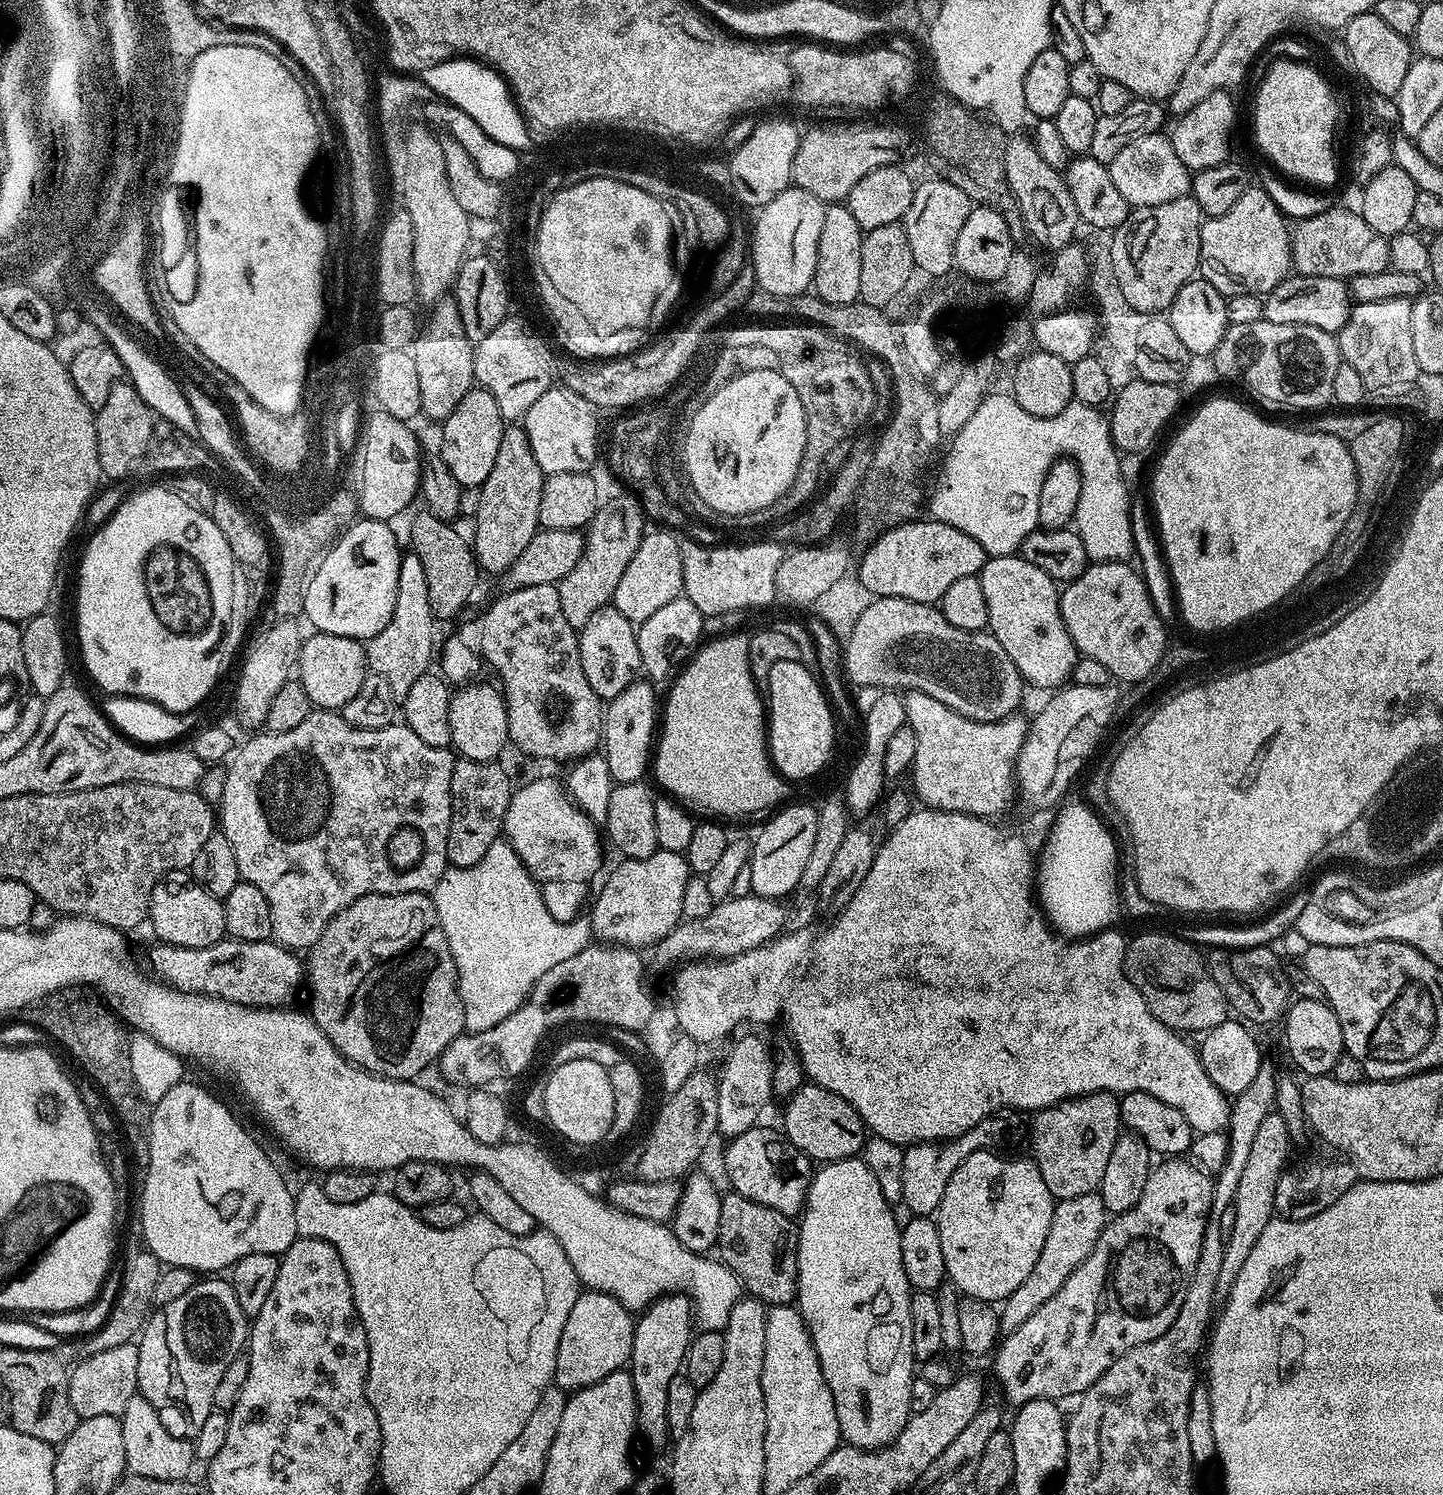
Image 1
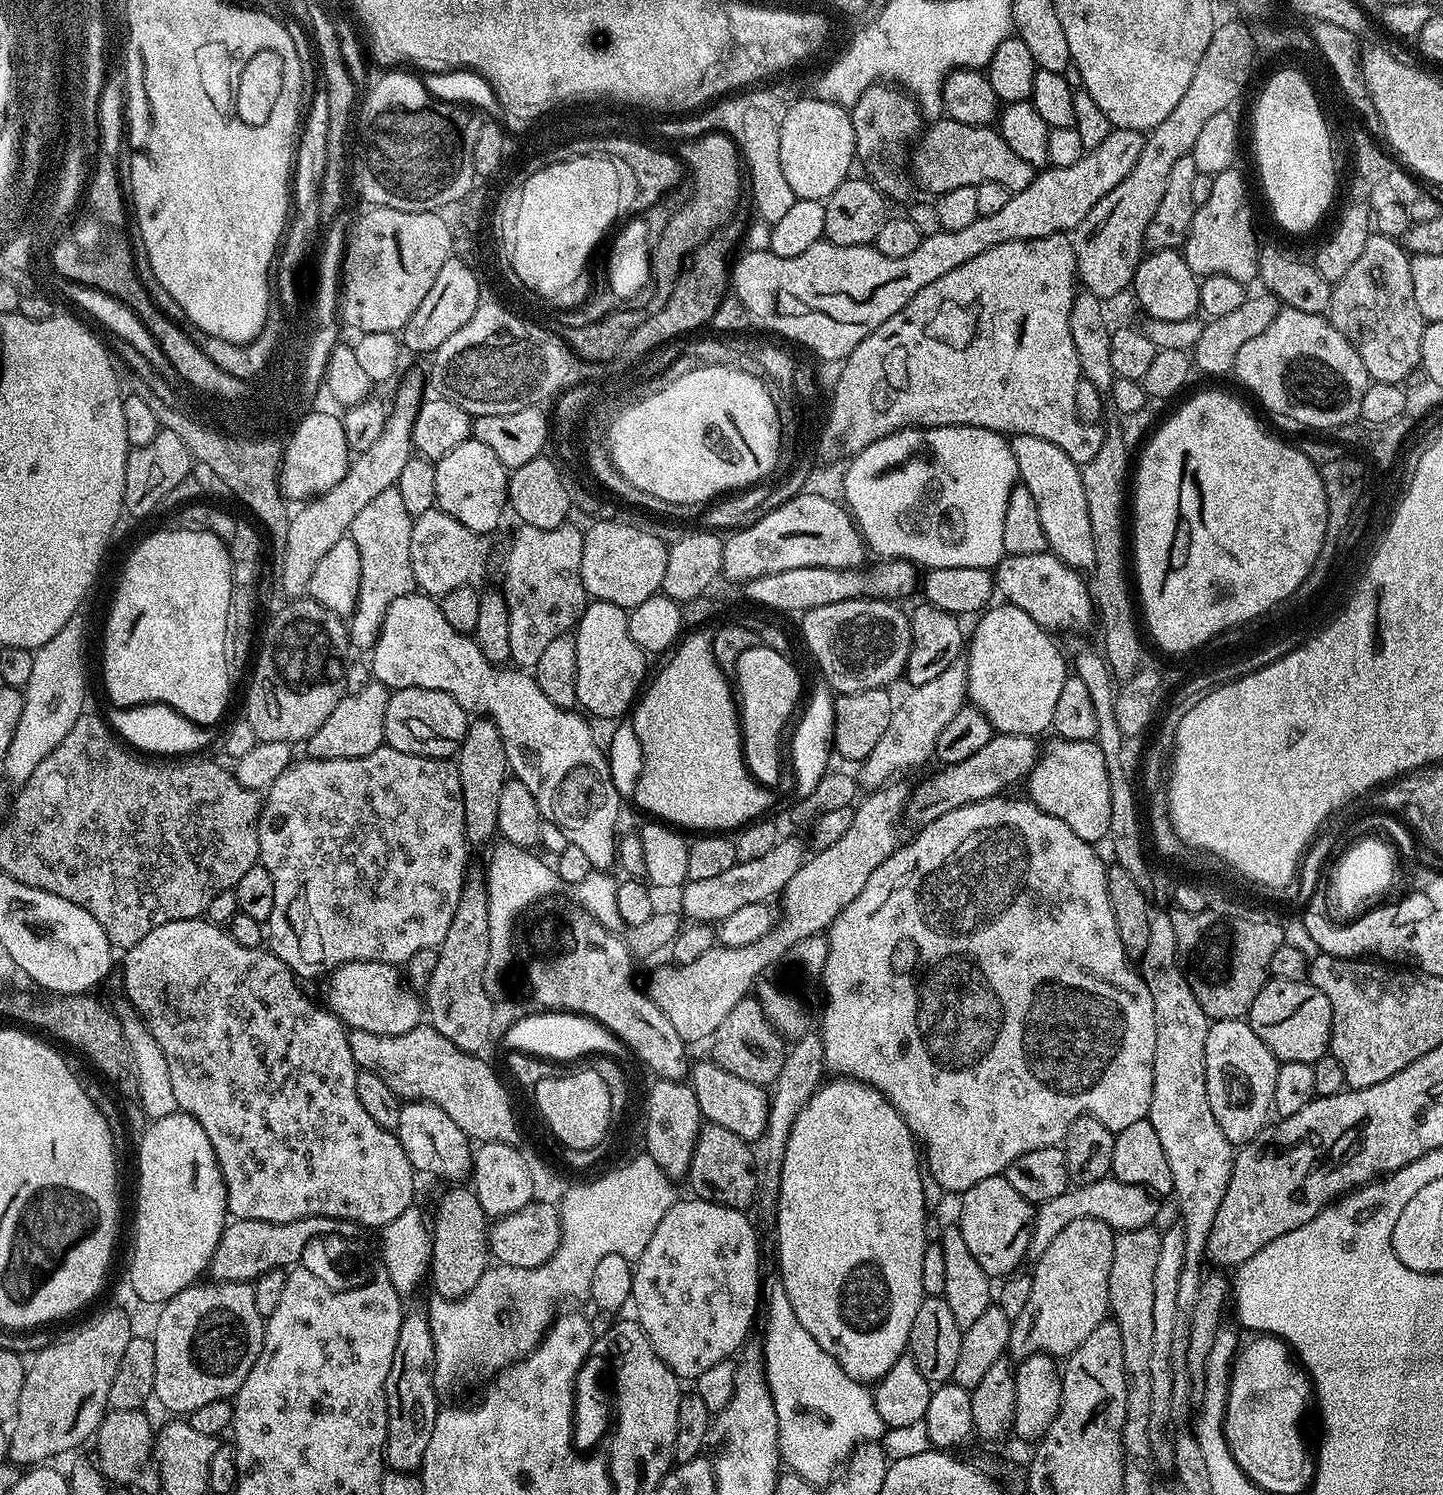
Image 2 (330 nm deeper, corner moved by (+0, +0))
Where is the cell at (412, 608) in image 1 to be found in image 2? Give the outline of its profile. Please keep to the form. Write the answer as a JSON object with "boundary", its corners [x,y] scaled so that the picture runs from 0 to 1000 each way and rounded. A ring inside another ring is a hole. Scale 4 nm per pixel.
{"boundary":[[[274,326],[265,328],[262,333],[258,333],[254,338],[251,338],[248,346],[245,346],[243,358],[245,365],[248,365],[248,373],[251,373],[251,387],[248,391],[248,403],[244,409],[241,418],[241,430],[245,434],[257,435],[262,429],[262,424],[265,421],[265,416],[267,413],[267,408],[270,408],[270,403],[273,400],[286,398],[288,393],[287,379],[284,376],[284,357],[286,357],[286,345],[281,341],[279,330]]]}

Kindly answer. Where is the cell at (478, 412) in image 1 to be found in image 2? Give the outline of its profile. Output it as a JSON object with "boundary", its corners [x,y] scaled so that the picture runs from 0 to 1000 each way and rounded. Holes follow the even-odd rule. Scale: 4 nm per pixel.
{"boundary":[[[325,294],[320,298],[315,298],[312,304],[301,308],[302,339],[306,340],[312,346],[317,346],[320,352],[326,356],[336,357],[341,356],[347,351],[352,336],[353,314],[345,309],[342,301],[334,296]]]}

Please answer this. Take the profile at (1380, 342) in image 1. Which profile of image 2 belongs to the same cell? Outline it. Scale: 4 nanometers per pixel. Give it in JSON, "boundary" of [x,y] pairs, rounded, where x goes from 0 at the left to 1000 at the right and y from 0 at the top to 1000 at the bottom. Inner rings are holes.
{"boundary":[[[956,157],[949,157],[947,167],[930,186],[925,188],[923,201],[920,203],[920,213],[941,234],[941,239],[944,239],[944,245],[947,245],[949,252],[954,257],[972,258],[981,245],[984,245],[985,237],[985,223],[987,214],[980,202],[980,192],[978,188],[978,175],[975,168],[965,159]]]}

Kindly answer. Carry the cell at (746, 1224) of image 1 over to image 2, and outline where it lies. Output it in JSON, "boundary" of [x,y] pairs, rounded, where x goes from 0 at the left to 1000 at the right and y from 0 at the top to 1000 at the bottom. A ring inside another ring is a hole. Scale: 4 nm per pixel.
{"boundary":[[[486,751],[485,758],[481,767],[481,775],[478,777],[475,787],[475,791],[480,794],[479,799],[484,803],[491,803],[500,807],[518,809],[521,803],[523,805],[525,800],[525,783],[524,782],[525,773],[524,771],[521,771],[521,768],[522,766],[519,763],[511,761],[511,759],[509,759],[507,756],[502,756],[497,752]]]}

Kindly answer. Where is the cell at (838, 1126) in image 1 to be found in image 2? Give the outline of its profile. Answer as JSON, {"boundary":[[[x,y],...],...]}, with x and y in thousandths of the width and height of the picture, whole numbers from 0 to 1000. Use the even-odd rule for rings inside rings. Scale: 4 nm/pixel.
{"boundary":[[[489,708],[479,712],[478,724],[481,729],[481,734],[484,734],[484,742],[486,747],[491,752],[497,752],[502,756],[511,759],[511,761],[524,764],[530,759],[532,754],[532,740],[534,733],[527,726],[517,724],[517,721],[511,721],[511,718],[506,718],[506,716],[500,716],[496,710]]]}

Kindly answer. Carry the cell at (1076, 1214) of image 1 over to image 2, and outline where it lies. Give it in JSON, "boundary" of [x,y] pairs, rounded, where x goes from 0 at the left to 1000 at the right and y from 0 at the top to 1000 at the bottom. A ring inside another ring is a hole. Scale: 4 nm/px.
{"boundary":[[[747,815],[739,820],[733,828],[726,834],[725,837],[719,841],[714,849],[715,862],[708,879],[701,884],[701,892],[699,898],[698,906],[702,910],[710,910],[718,904],[724,905],[730,908],[739,908],[753,894],[758,892],[758,890],[769,880],[768,858],[769,858],[769,847],[772,844],[772,825],[766,817],[761,817],[758,815]]]}

